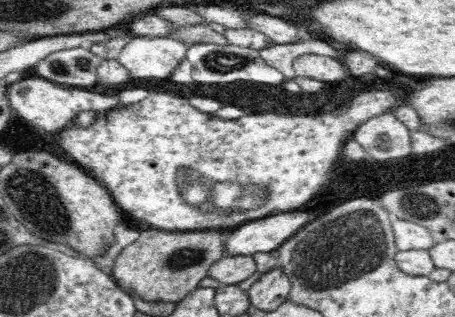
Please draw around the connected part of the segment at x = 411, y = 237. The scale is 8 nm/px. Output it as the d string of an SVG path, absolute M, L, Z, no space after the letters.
M403 219L392 220L394 239L398 251L430 250L435 246L428 228Z

